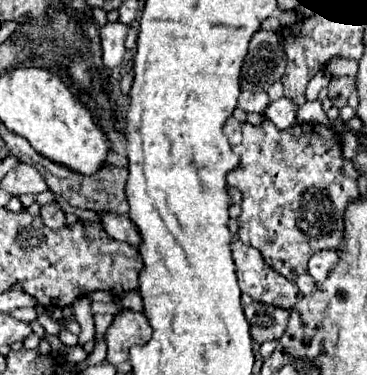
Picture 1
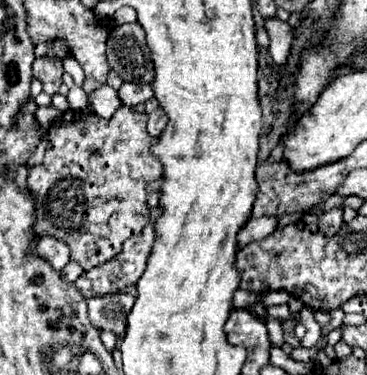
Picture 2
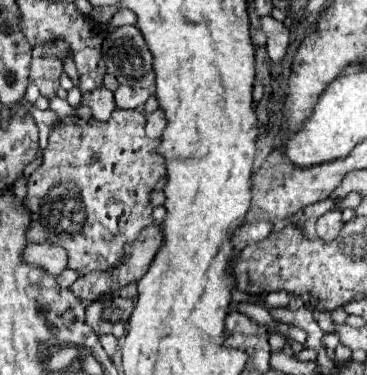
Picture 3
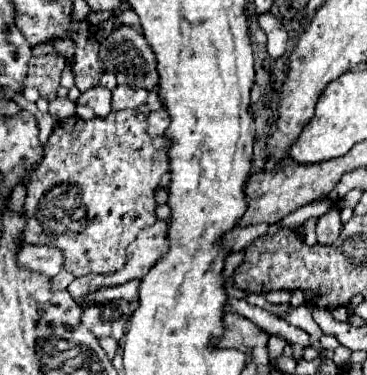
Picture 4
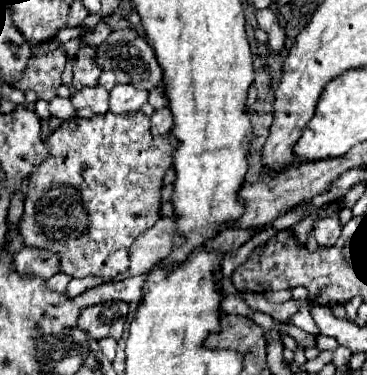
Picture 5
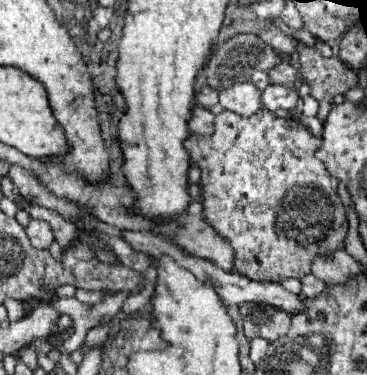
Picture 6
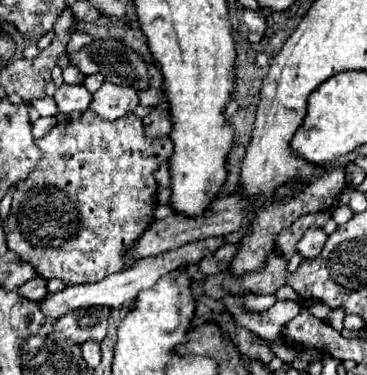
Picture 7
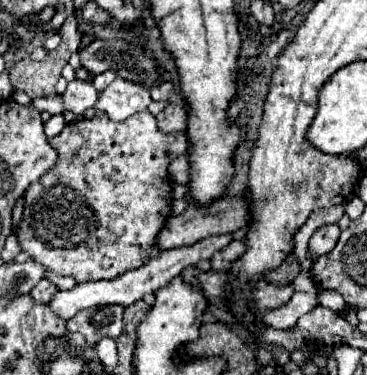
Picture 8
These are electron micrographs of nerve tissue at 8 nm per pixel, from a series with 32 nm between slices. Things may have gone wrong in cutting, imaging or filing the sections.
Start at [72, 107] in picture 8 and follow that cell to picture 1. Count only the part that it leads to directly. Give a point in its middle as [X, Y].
[281, 113]

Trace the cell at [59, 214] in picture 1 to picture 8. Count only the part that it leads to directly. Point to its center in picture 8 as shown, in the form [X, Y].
[324, 241]

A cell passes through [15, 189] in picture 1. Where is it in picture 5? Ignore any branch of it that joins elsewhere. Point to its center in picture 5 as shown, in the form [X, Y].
[349, 179]

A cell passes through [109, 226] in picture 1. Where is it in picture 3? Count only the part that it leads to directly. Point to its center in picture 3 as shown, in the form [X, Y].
[249, 234]

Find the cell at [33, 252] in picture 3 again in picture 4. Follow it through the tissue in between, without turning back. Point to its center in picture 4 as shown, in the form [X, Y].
[48, 260]

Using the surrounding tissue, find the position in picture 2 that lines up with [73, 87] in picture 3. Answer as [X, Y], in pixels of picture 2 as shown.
[75, 84]

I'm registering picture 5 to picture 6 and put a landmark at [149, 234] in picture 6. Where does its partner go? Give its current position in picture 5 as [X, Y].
[217, 234]

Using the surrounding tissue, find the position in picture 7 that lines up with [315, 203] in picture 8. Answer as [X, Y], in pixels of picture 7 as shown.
[302, 209]

